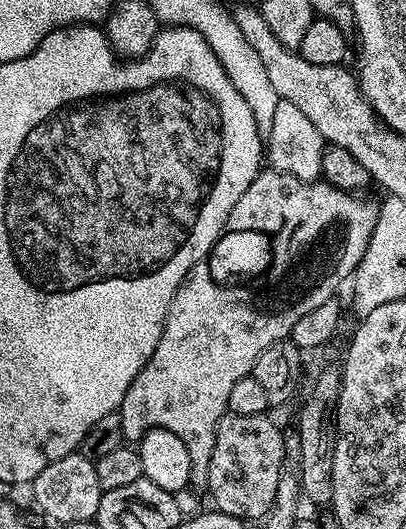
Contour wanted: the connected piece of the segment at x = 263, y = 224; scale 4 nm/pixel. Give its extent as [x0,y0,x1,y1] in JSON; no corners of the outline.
[120,168,379,487]

